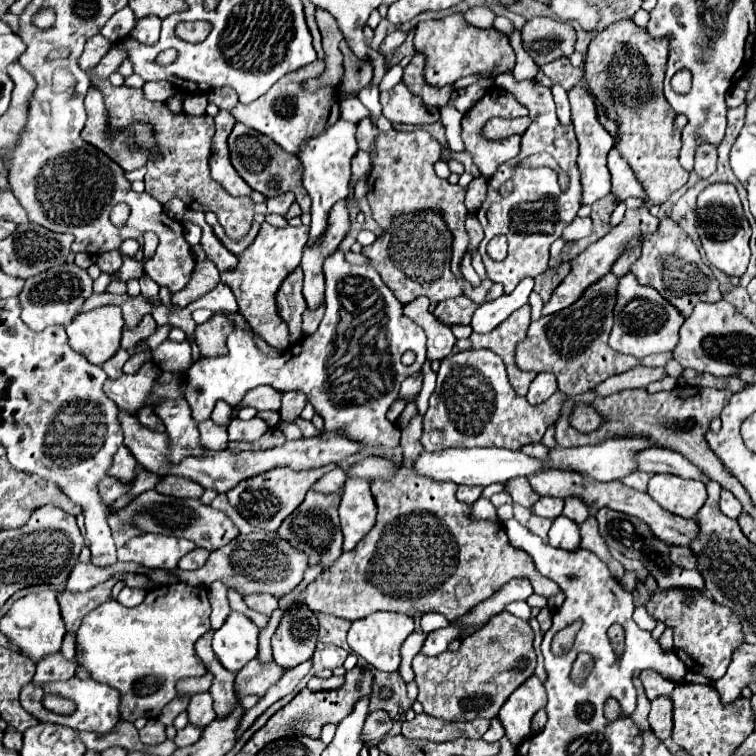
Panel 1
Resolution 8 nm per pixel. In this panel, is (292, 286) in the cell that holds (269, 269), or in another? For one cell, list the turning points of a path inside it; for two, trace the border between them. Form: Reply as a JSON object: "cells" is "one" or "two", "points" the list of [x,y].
{"cells":"two","points":[[291,345],[288,325],[278,314],[276,296],[282,282],[299,267]]}

